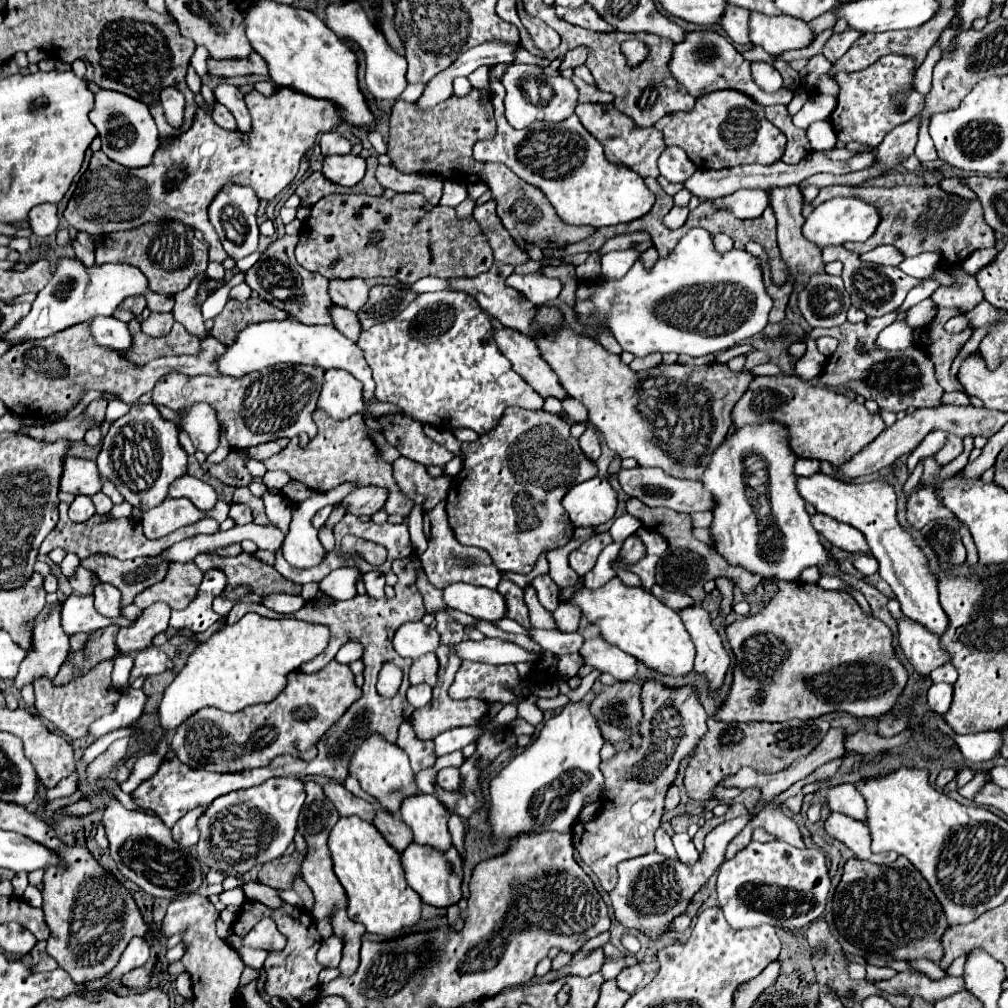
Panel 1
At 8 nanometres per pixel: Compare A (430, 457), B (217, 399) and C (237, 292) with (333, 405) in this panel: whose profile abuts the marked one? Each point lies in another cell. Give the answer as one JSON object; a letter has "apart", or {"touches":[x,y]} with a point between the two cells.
{"A":{"touches":[380,425]},"B":{"touches":[320,389]},"C":"apart"}

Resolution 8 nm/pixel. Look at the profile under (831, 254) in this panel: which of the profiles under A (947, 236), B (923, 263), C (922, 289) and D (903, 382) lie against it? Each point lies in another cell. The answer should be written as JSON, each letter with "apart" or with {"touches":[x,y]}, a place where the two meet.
{"A":{"touches":[853,251]},"B":{"touches":[908,273]},"C":{"touches":[907,294]},"D":{"touches":[882,315]}}

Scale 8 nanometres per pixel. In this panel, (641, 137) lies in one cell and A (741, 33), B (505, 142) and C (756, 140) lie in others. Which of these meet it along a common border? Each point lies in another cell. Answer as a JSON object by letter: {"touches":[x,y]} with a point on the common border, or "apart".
{"A":"apart","B":{"touches":[604,151]},"C":{"touches":[663,135]}}

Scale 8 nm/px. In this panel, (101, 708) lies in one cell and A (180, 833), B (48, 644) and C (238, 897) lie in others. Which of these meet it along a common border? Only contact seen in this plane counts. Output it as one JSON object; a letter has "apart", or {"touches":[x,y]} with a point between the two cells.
{"A":"apart","B":{"touches":[43,676]},"C":"apart"}

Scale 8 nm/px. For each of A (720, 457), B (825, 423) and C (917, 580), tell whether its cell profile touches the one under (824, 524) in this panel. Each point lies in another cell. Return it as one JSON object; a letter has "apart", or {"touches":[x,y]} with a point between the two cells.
{"A":{"touches":[813,526]},"B":"apart","C":{"touches":[849,525]}}

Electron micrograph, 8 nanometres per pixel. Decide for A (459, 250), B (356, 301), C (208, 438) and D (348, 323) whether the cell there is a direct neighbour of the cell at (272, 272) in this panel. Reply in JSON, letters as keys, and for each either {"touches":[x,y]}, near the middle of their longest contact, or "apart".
{"A":{"touches":[308,269]},"B":{"touches":[329,294]},"C":"apart","D":{"touches":[331,315]}}

